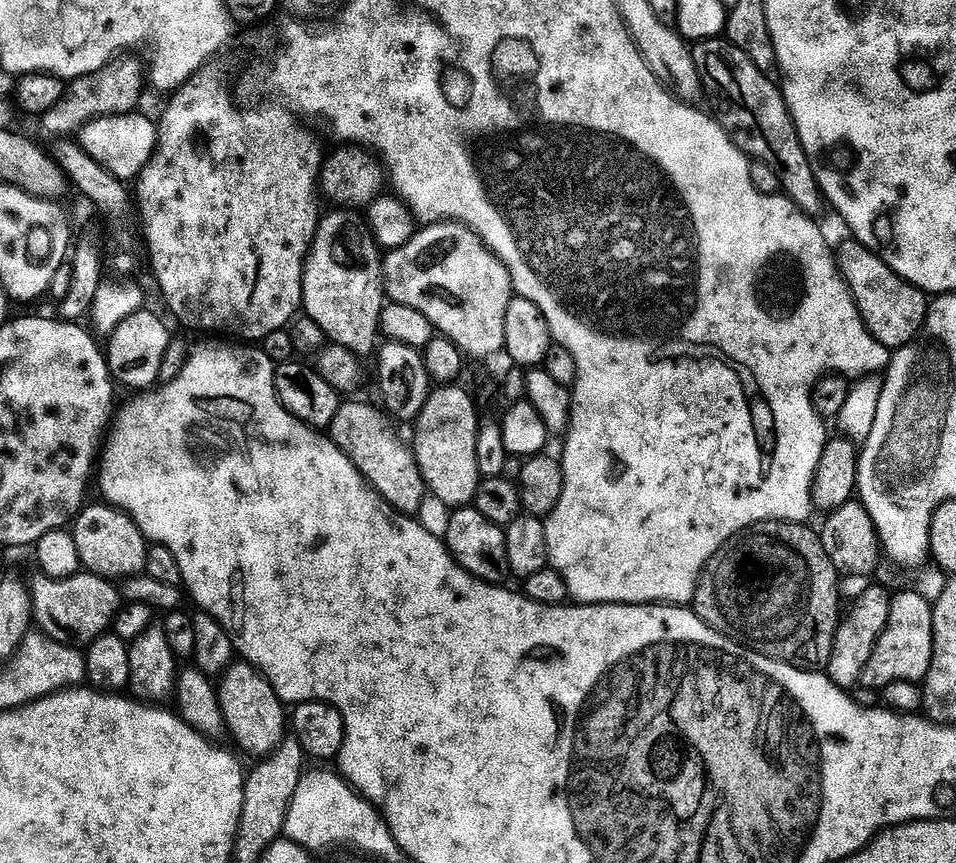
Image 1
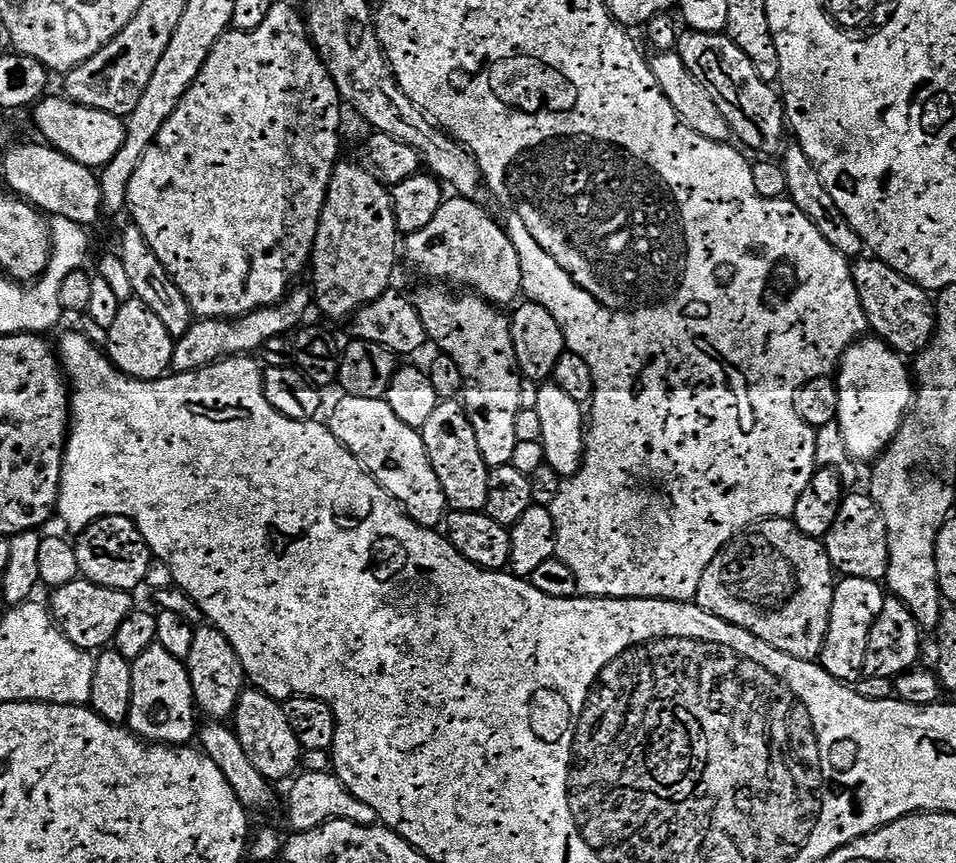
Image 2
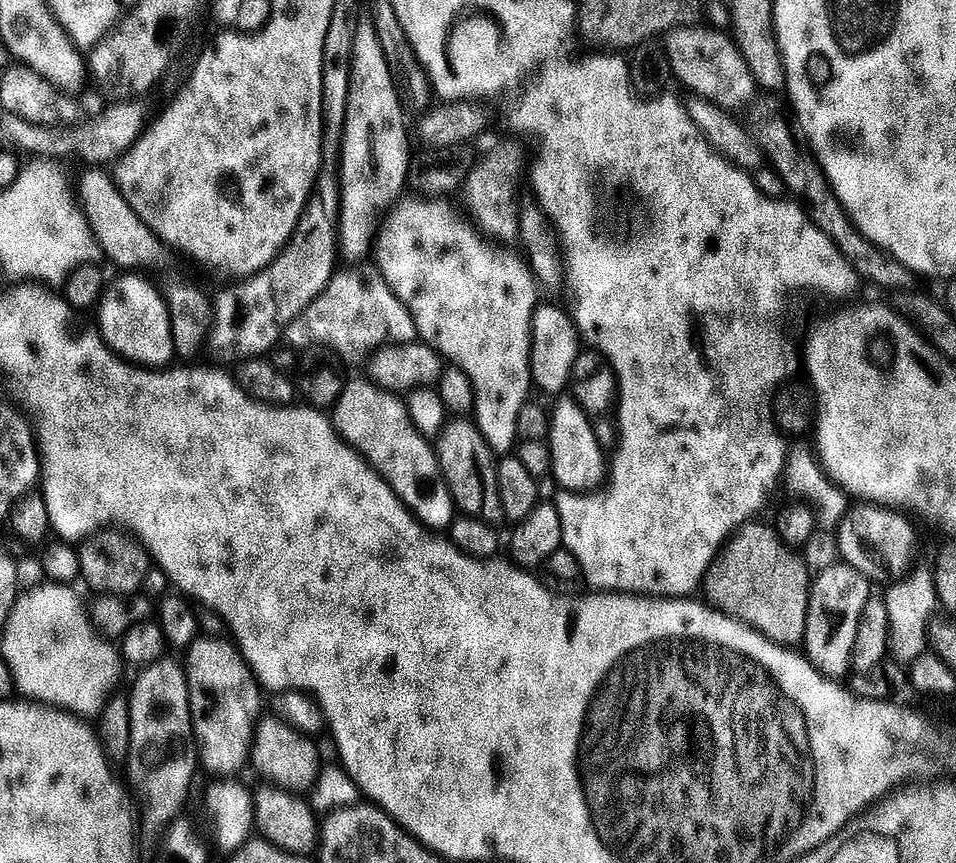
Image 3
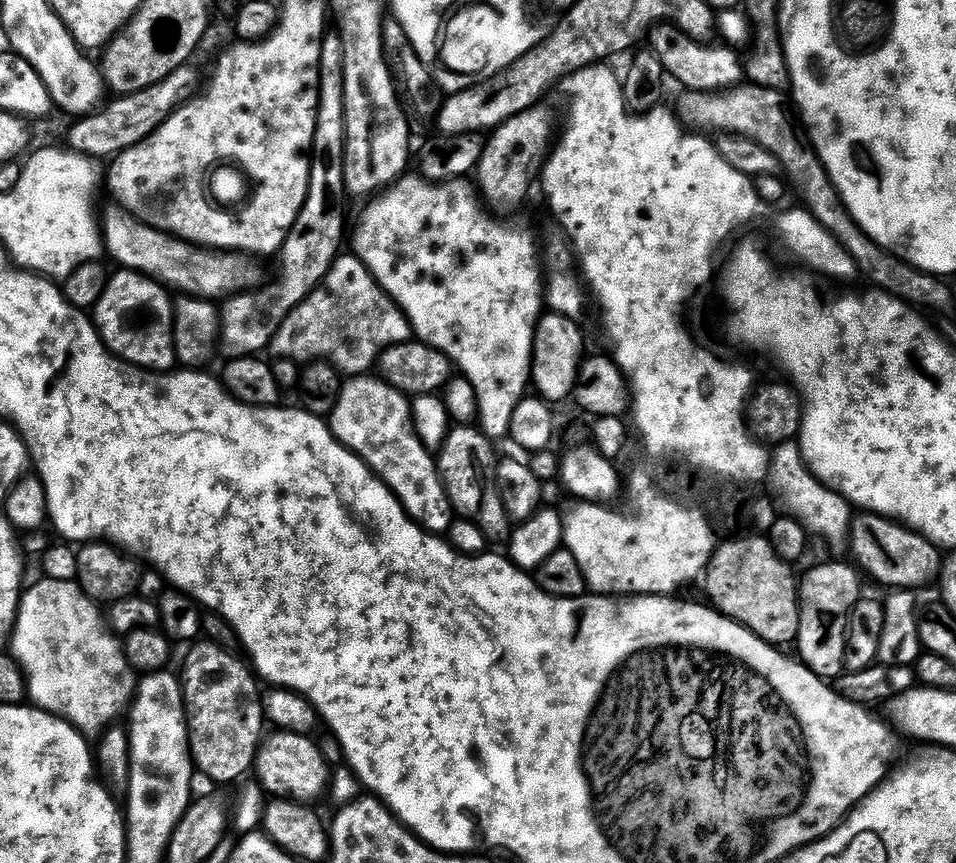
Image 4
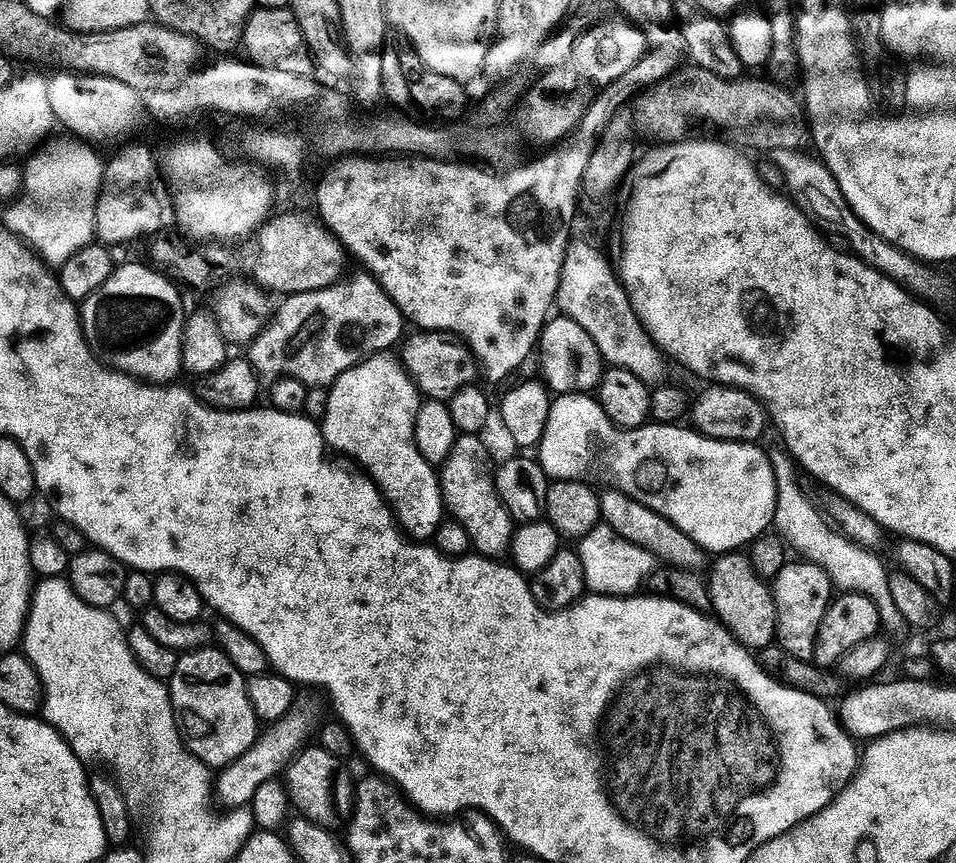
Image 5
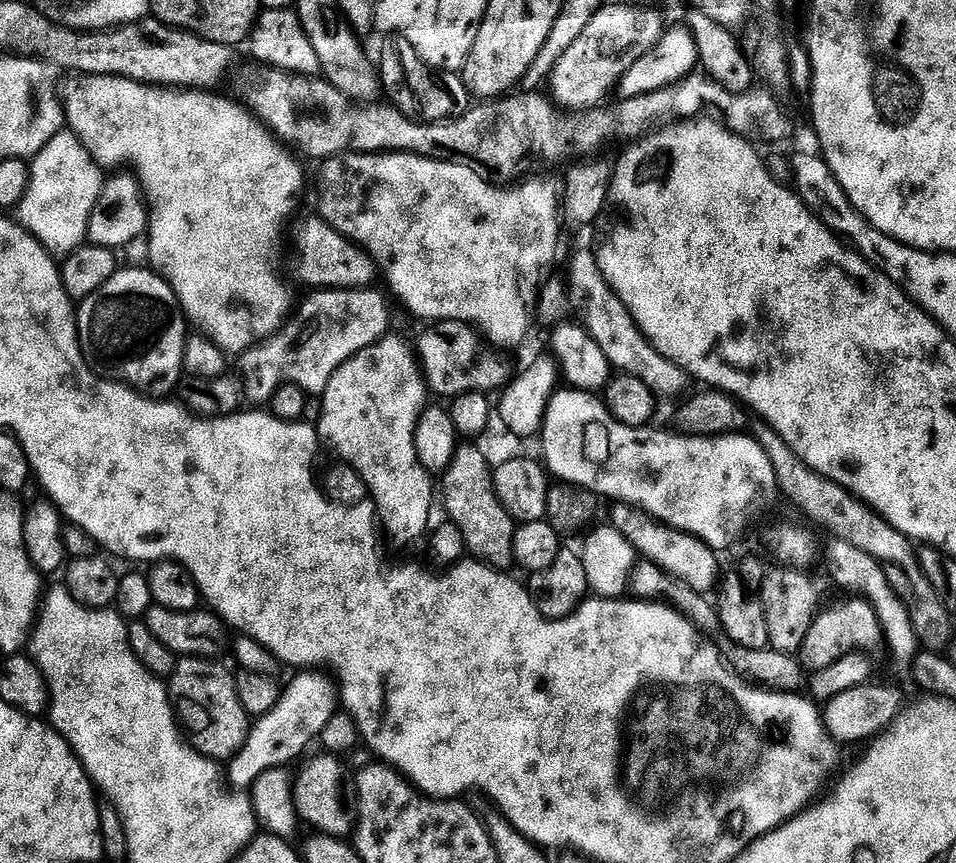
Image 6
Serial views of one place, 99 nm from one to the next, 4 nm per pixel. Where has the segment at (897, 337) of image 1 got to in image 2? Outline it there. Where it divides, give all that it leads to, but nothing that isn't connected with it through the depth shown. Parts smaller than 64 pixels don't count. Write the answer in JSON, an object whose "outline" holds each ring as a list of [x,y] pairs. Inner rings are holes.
{"outline":[[[875,258],[864,259],[857,259],[851,270],[869,329],[901,356],[915,357],[927,348],[936,335],[936,305],[929,289],[919,288],[886,262]]]}

